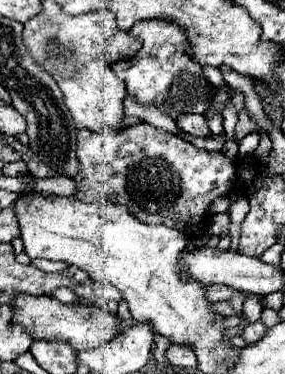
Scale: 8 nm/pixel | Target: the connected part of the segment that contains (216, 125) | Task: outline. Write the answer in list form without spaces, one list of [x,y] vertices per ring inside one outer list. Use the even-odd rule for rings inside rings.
[[[205,114],[205,118],[207,118],[207,124],[209,124],[209,130],[215,136],[221,136],[223,134],[223,116],[219,116],[219,114]]]

